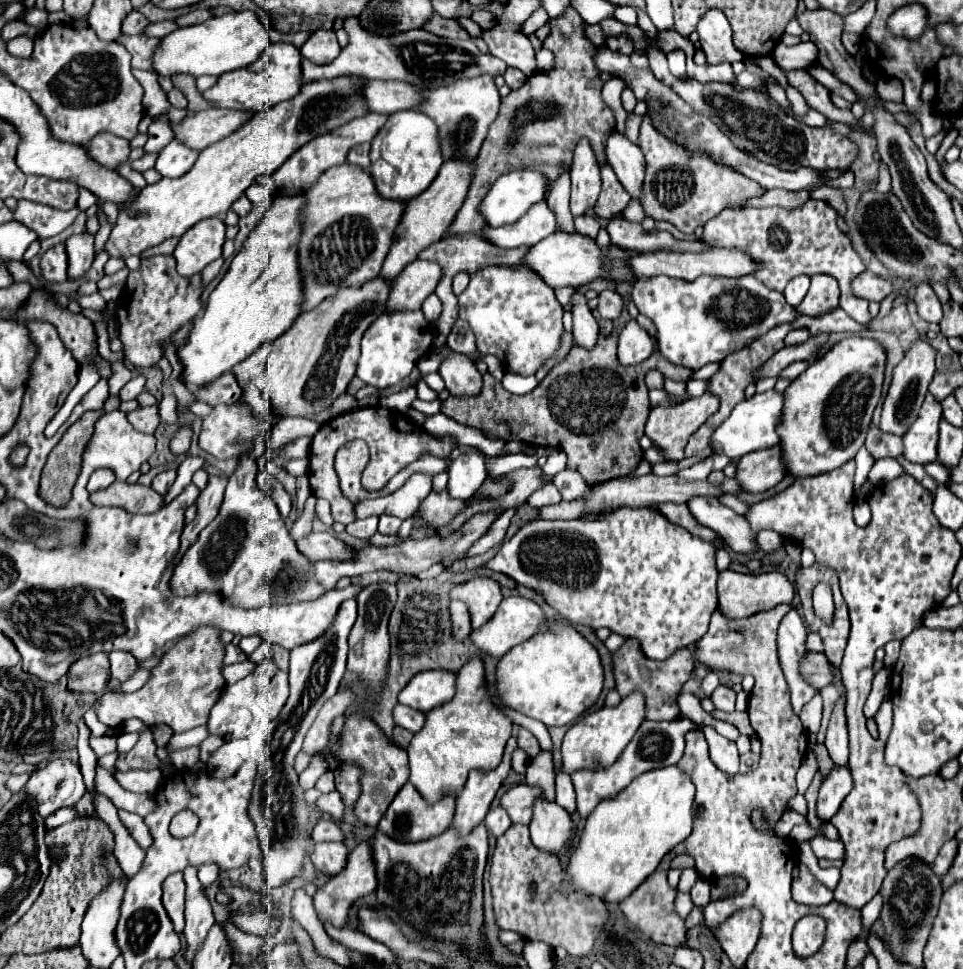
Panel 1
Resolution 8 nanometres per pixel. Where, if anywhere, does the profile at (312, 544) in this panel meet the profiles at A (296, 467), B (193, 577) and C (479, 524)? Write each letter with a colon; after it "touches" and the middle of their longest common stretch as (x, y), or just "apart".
A: apart
B: touches (302, 553)
C: touches (335, 559)

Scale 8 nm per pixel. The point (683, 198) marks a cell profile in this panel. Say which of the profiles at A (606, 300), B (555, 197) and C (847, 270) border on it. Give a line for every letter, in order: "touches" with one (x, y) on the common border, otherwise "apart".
A: apart
B: apart
C: touches (721, 211)

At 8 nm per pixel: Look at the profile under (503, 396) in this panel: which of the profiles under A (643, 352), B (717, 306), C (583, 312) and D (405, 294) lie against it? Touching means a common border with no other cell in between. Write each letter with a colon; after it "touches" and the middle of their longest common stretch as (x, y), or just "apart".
A: touches (629, 364)
B: touches (674, 363)
C: touches (592, 347)
D: apart

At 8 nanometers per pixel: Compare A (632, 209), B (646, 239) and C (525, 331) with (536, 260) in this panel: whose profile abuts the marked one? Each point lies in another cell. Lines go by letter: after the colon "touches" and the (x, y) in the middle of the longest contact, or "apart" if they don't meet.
A: apart
B: touches (626, 248)
C: touches (538, 275)

